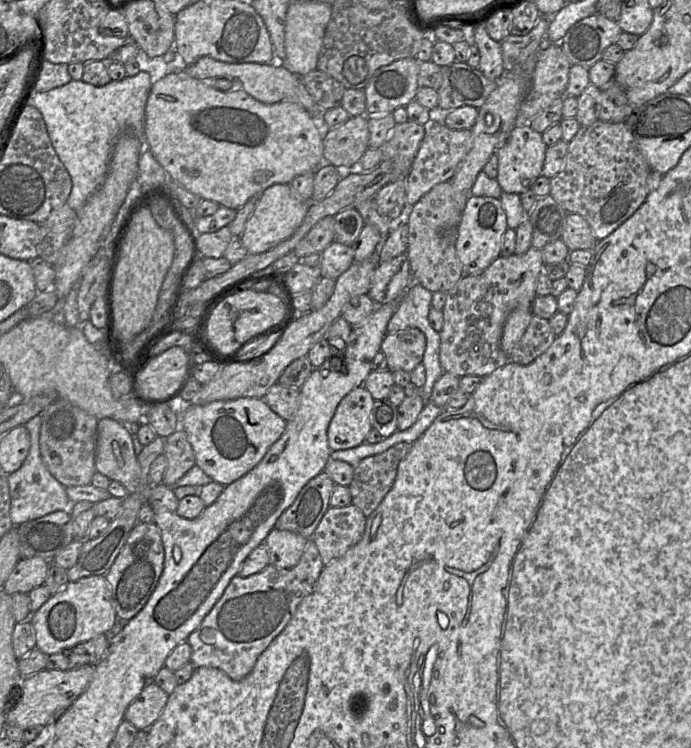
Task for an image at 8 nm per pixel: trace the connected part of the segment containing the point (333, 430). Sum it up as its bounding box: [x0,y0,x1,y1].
[327,386,374,452]

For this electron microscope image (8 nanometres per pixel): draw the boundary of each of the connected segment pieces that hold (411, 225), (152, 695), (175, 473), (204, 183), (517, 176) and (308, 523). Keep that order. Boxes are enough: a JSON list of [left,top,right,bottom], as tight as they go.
[[406,182,467,293],[124,681,168,730],[162,428,196,489],[145,70,325,210],[496,125,546,194],[274,472,335,539]]

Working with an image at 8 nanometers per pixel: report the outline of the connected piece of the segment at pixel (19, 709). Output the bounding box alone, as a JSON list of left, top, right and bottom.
[6,665,96,730]

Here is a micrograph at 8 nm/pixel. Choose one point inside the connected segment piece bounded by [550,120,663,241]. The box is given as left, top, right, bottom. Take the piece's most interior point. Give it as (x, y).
(605, 178)

